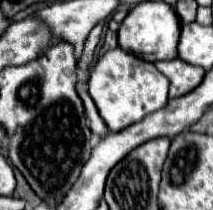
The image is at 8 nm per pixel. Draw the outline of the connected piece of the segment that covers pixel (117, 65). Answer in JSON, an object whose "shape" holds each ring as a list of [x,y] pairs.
{"shape":[[[122,49],[106,51],[88,79],[90,97],[94,99],[100,117],[110,131],[122,131],[124,127],[142,121],[146,115],[162,109],[168,101],[168,79],[148,61],[138,59]]]}

